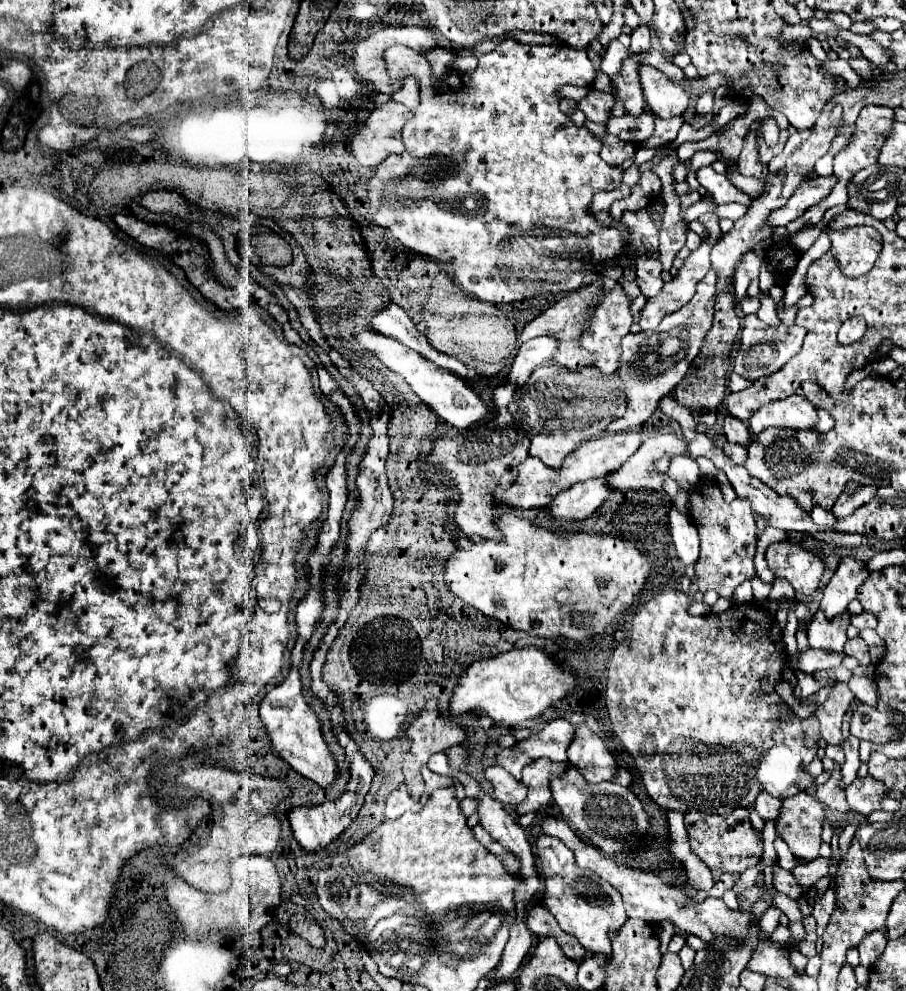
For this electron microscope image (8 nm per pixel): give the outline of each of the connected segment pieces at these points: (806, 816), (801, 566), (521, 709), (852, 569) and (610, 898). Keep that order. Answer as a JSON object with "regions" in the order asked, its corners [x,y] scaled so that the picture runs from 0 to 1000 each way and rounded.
{"regions":[[[[880,800],[864,806],[862,820],[855,828],[858,845],[862,845],[877,865],[891,869],[902,867],[906,832],[911,826],[911,812],[891,800]]],[[[853,548],[847,554],[847,568],[853,572],[858,582],[866,582],[873,586],[877,596],[886,600],[895,600],[906,586],[908,568],[906,564],[875,548]]],[[[564,655],[549,663],[526,665],[511,675],[496,707],[496,719],[504,724],[518,717],[531,717],[531,721],[542,724],[546,730],[571,734],[577,728],[597,721],[606,711],[624,703],[632,691],[635,683],[615,673],[597,655]]],[[[930,562],[922,580],[908,594],[906,604],[906,617],[913,625],[919,625],[924,621],[935,619],[937,608],[946,602],[948,592],[953,590],[955,582],[959,580],[953,566],[946,566],[942,562]]],[[[595,843],[591,849],[591,863],[593,869],[597,869],[595,875],[602,887],[599,913],[615,927],[617,935],[624,941],[635,943],[646,958],[652,958],[655,962],[672,962],[674,950],[670,941],[681,939],[692,929],[685,903],[657,881],[646,881],[643,877],[637,877],[632,861],[613,845]]]]}

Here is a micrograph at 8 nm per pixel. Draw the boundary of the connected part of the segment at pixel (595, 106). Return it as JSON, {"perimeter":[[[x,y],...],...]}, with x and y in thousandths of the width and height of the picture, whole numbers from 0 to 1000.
{"perimeter":[[[650,88],[650,94],[648,98],[643,98],[637,108],[646,114],[648,120],[657,122],[657,124],[668,124],[672,120],[672,108],[677,106],[677,98],[657,90],[657,88]]]}

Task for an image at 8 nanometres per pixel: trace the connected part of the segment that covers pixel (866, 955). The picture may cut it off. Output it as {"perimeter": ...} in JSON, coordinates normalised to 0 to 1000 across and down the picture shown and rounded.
{"perimeter":[[[975,937],[959,941],[959,946],[955,946],[955,950],[950,950],[950,954],[946,956],[948,964],[950,964],[950,974],[957,976],[957,978],[964,976],[964,972],[977,960],[977,954],[979,954],[979,950],[977,950],[977,939]]]}

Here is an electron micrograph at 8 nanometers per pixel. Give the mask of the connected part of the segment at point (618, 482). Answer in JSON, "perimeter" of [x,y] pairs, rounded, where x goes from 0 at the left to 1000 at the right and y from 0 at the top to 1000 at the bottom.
{"perimeter":[[[738,437],[712,443],[708,453],[699,461],[694,461],[690,469],[670,477],[677,495],[692,497],[692,495],[705,495],[708,491],[714,491],[716,483],[723,481],[723,477],[716,477],[716,469],[721,469],[723,463],[730,461],[732,457],[736,459],[758,457],[758,447]]]}

